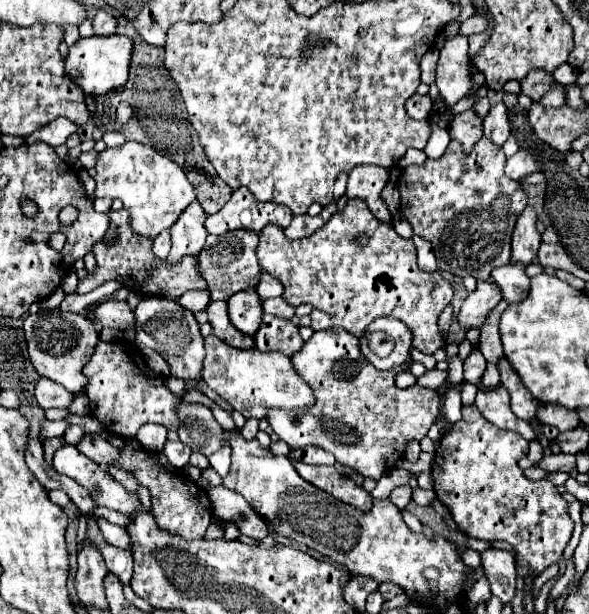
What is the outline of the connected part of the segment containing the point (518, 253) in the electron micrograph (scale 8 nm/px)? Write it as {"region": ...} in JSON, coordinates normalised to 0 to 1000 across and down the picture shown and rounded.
{"region":[[[891,339],[891,345],[881,352],[874,375],[871,375],[868,430],[898,433],[912,420],[912,407],[919,401],[919,381],[912,378],[908,362],[912,362],[908,342]]]}

